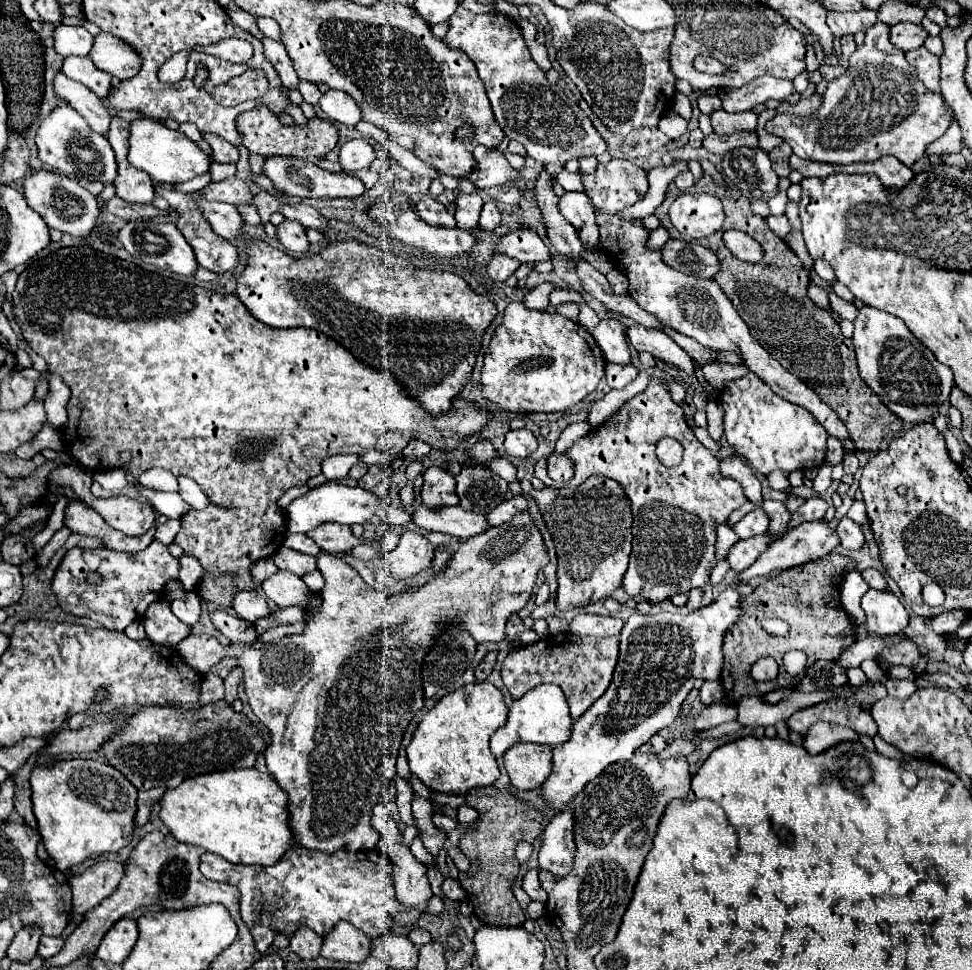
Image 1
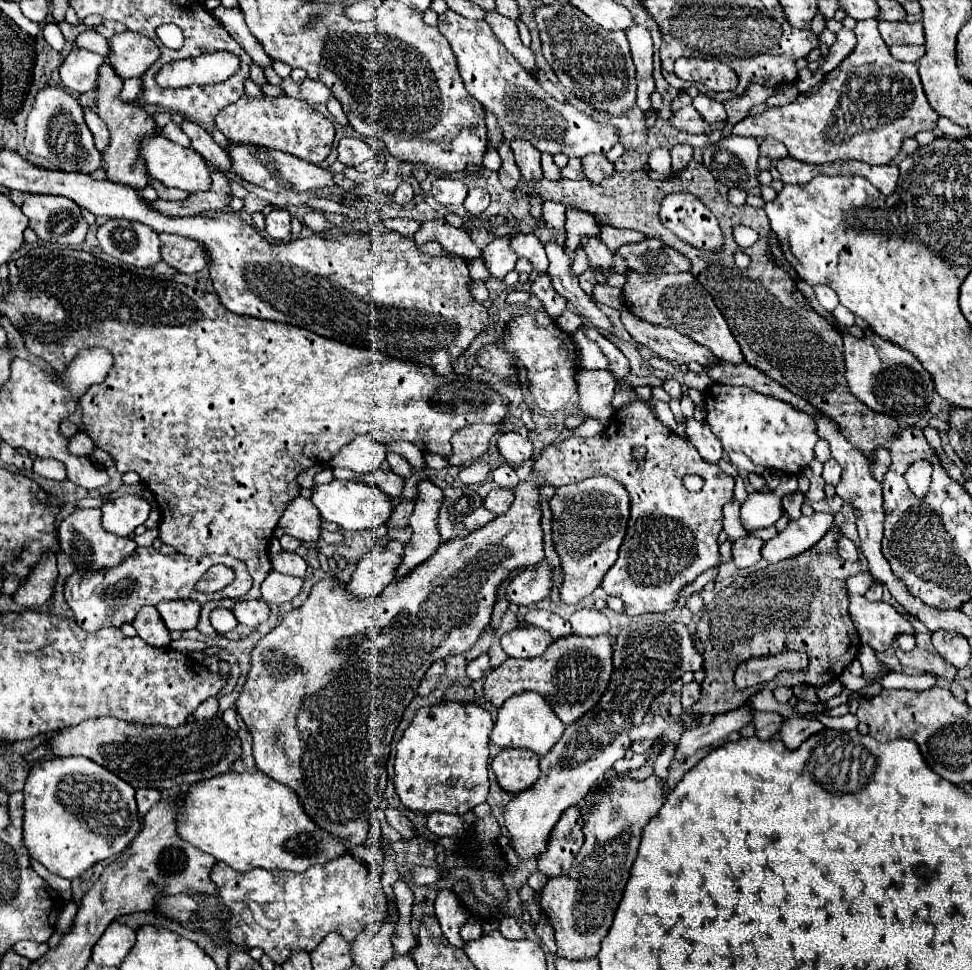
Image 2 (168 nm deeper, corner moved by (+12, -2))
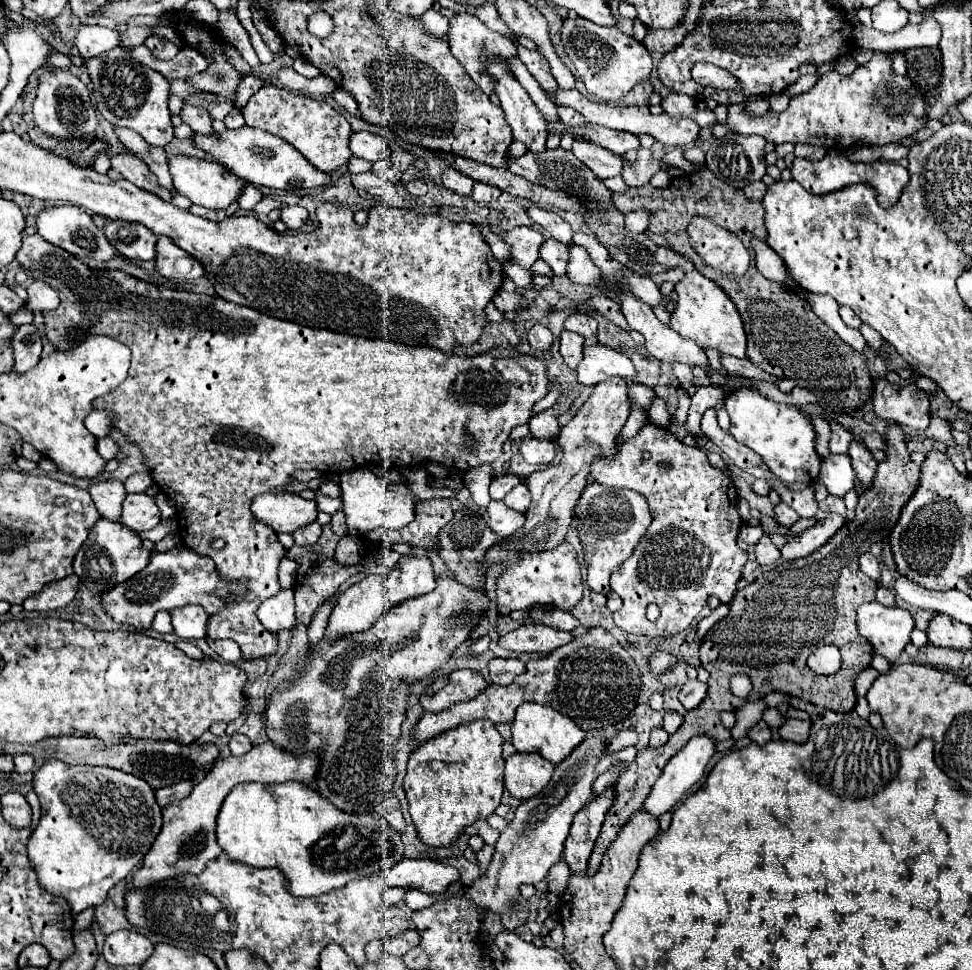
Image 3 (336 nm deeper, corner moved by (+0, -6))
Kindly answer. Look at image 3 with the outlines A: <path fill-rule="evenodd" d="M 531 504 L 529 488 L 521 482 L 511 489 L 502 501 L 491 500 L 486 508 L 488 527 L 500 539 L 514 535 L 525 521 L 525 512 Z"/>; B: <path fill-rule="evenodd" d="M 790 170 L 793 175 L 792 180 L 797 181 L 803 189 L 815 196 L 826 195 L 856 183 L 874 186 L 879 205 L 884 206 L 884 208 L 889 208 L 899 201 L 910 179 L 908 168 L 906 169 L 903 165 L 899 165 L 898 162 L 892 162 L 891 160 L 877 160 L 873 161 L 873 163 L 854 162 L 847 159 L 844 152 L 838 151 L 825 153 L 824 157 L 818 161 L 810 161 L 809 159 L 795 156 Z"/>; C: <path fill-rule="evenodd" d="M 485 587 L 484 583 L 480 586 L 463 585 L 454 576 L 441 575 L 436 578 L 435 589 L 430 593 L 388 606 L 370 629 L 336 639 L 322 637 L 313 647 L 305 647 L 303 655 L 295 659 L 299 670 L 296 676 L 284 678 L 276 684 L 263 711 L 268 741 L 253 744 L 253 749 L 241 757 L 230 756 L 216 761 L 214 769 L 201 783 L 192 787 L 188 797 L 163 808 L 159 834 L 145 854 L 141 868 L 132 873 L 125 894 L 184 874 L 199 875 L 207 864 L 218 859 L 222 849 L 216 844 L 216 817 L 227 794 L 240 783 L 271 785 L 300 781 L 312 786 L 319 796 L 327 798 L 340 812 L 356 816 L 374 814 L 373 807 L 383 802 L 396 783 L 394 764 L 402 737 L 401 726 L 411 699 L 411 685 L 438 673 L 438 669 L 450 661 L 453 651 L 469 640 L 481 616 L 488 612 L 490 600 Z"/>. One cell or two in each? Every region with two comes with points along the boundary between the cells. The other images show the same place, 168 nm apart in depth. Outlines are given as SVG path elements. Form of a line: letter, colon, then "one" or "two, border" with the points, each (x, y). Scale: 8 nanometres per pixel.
A: two, border (501, 502), (515, 510), (519, 510), (523, 514)
B: one
C: two, border (268, 739), (273, 745), (294, 755), (311, 752), (317, 754), (318, 763), (313, 786)

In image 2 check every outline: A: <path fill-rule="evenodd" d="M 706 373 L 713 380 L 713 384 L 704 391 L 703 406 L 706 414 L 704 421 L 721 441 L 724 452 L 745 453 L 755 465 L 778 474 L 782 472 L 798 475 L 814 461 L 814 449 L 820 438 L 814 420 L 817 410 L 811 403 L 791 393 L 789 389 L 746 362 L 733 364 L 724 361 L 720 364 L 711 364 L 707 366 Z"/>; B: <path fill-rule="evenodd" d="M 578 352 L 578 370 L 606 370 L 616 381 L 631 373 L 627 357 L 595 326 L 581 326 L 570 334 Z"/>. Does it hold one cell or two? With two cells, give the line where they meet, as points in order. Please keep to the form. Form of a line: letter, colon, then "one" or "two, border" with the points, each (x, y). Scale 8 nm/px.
A: two, border (713, 382), (750, 386), (760, 392), (779, 398), (807, 414), (813, 415)
B: one

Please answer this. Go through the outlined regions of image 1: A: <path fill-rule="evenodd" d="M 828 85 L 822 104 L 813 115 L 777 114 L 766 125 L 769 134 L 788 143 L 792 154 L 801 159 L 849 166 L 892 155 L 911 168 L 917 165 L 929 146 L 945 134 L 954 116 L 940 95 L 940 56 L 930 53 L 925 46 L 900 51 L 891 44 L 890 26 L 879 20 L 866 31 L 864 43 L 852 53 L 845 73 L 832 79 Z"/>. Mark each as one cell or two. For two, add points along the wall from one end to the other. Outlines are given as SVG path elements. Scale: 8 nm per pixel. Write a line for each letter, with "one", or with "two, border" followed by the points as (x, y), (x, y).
A: two, border (905, 52), (904, 58), (914, 69), (917, 78), (929, 90), (939, 93)

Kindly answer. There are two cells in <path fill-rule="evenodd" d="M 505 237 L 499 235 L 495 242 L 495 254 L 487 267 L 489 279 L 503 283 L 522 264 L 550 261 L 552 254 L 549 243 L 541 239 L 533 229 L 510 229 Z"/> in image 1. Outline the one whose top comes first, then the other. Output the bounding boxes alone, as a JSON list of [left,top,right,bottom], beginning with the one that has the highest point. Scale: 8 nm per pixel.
[[495,229,552,264],[487,254,522,283]]

